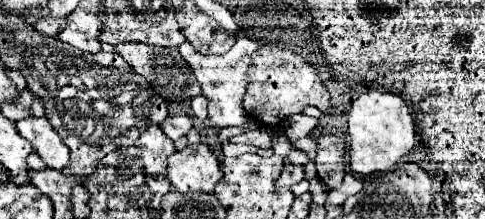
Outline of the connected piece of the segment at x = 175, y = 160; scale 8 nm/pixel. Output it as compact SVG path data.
M186 145L182 151L174 151L168 159L168 179L174 189L214 193L216 183L222 179L222 171L216 155L208 145Z

